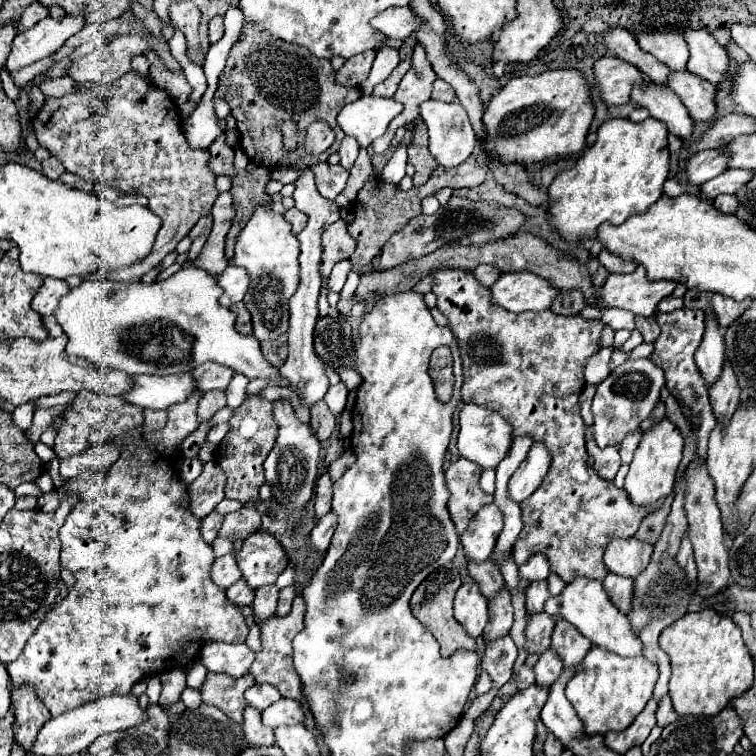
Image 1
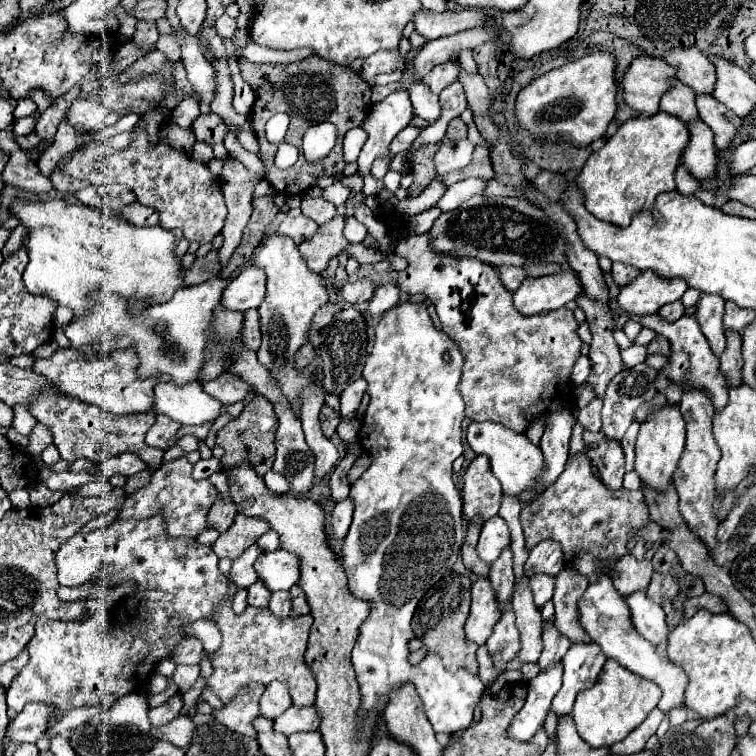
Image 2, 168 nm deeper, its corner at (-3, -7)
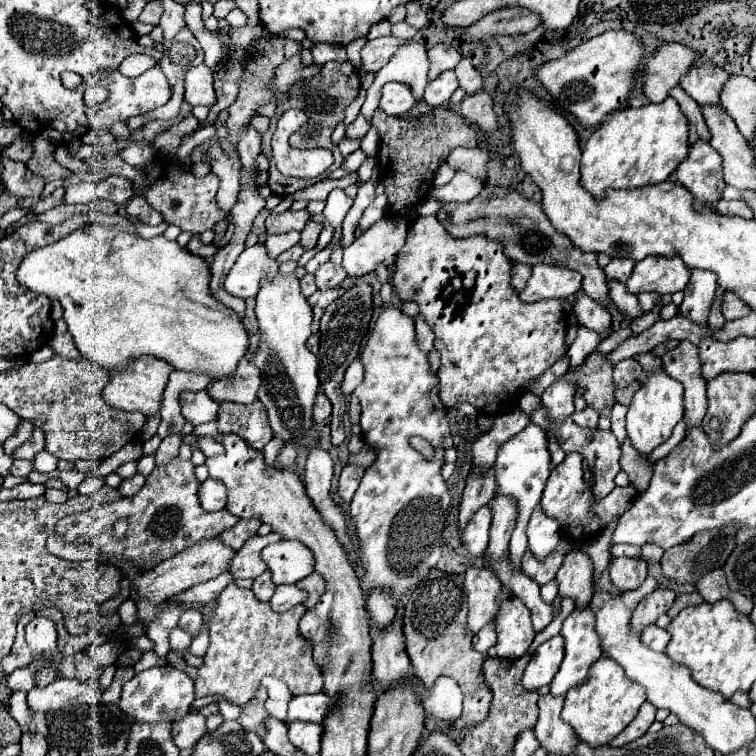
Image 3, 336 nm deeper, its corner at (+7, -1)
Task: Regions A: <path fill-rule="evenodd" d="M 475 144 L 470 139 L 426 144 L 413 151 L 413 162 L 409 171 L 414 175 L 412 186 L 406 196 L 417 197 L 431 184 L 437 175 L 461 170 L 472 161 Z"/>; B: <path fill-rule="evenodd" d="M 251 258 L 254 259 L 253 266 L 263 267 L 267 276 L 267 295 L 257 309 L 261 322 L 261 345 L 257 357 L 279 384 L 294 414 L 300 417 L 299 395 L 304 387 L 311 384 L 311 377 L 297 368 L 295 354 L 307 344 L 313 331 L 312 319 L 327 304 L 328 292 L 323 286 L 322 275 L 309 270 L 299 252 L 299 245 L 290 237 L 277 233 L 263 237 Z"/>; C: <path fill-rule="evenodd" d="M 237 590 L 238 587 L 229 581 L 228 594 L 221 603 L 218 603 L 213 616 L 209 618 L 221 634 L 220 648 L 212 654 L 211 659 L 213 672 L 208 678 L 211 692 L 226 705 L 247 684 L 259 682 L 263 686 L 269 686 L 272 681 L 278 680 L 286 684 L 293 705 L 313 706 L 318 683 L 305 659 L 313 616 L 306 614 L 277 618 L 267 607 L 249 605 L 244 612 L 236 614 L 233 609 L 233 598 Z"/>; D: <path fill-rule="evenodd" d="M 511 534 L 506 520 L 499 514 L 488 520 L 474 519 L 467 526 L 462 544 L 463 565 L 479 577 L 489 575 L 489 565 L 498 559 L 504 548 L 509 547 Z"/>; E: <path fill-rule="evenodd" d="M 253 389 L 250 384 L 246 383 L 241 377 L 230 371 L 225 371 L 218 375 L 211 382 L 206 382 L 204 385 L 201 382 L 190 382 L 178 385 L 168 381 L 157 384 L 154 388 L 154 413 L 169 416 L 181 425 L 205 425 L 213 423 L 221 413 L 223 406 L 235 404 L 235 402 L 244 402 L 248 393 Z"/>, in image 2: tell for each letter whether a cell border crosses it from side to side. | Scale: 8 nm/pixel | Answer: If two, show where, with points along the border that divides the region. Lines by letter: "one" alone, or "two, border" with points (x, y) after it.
A: two, border (441, 142), (434, 157), (434, 169), (437, 174)
B: one
C: one
D: two, border (485, 521), (479, 531), (476, 553), (488, 565)
E: two, border (203, 385), (202, 387), (223, 405)

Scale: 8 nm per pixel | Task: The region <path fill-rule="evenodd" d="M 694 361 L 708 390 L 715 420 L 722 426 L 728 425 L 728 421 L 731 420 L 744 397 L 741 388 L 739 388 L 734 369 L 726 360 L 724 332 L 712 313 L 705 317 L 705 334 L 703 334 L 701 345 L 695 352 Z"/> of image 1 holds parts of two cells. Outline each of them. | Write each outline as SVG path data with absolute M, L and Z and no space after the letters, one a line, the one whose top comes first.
M712 313L705 317L705 334L695 352L694 361L699 374L703 377L706 389L710 389L719 380L722 367L727 362L724 332Z
M725 362L719 380L708 389L708 395L715 420L722 426L728 425L728 421L744 399L731 364Z

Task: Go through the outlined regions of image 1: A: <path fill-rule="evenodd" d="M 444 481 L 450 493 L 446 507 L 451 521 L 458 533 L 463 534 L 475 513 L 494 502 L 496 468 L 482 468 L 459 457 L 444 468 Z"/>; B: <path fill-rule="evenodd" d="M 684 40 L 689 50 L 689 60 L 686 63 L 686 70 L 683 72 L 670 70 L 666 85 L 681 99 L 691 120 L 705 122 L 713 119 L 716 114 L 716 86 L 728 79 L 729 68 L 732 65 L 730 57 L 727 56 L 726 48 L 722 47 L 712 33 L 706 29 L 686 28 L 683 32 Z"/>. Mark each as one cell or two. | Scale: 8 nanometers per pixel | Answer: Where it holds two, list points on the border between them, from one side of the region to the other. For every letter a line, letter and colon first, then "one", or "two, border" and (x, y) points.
A: two, border (484, 468), (479, 475), (479, 486), (485, 492), (493, 494)
B: two, border (686, 70), (701, 77), (716, 85)

